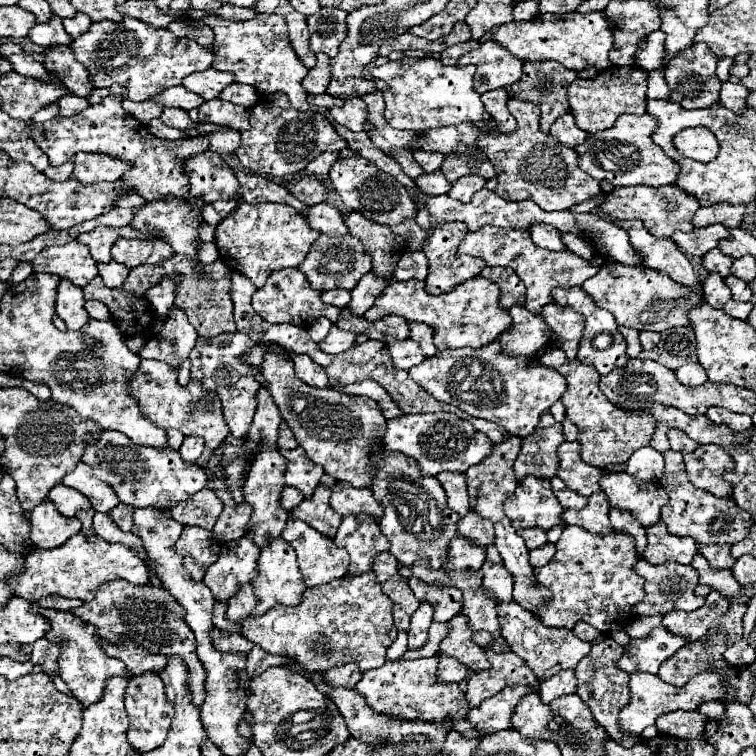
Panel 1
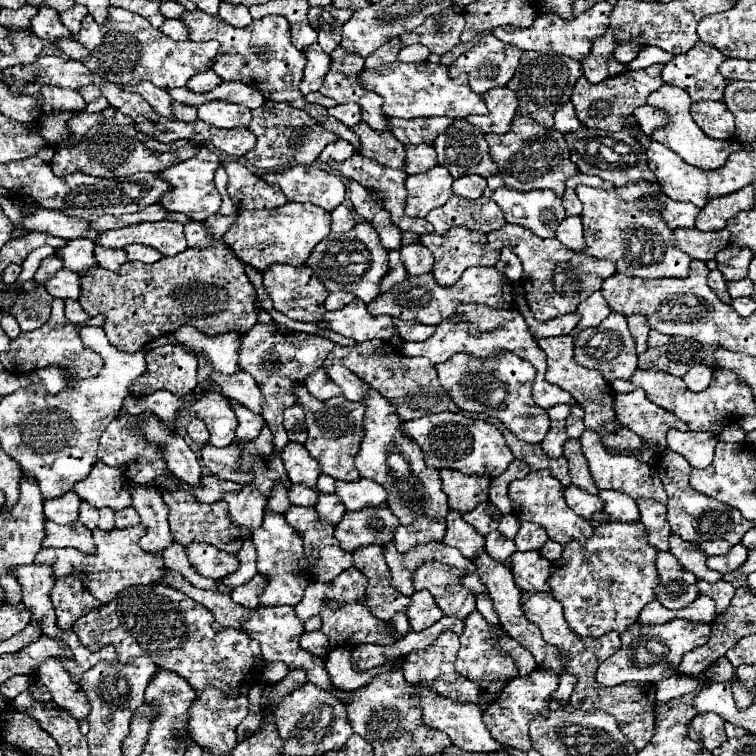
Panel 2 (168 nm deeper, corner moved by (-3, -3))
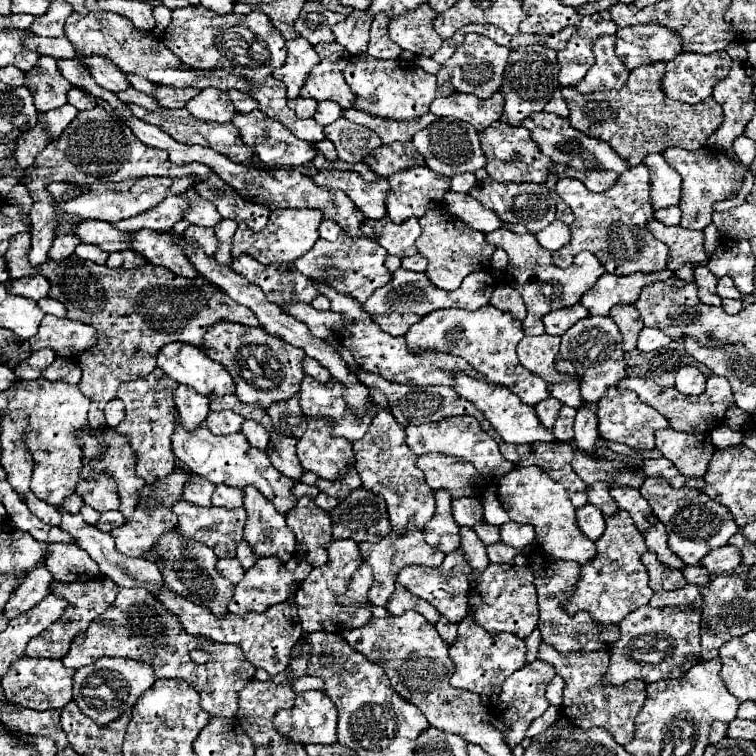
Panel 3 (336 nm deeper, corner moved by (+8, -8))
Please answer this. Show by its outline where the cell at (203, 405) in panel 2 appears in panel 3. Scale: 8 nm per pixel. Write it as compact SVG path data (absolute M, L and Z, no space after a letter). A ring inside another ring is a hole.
M210 412L208 418L208 428L214 432L214 434L232 434L232 432L238 432L244 418L240 414L234 414L234 412Z

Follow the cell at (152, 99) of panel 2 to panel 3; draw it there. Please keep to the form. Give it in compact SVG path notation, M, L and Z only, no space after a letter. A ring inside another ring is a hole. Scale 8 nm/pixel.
M80 54L80 64L90 72L90 76L96 80L98 86L102 86L114 94L120 90L126 90L130 86L126 76L122 74L122 70L112 66L112 62L108 62L108 58Z

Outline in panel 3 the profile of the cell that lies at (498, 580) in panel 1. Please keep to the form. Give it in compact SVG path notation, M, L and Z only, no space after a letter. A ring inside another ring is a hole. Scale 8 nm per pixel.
M480 520L480 524L474 526L474 532L480 536L480 540L488 546L494 542L500 542L500 534L498 534L498 526L488 524L486 520Z

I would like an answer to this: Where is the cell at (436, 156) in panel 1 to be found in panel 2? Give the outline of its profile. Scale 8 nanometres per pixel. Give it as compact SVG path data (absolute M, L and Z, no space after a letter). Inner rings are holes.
M421 143L421 145L407 145L407 173L425 173L427 169L433 169L437 165L437 153L433 145Z

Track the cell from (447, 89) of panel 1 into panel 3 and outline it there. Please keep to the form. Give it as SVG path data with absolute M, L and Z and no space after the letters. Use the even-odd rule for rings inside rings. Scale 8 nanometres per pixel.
M370 54L350 56L348 66L344 68L344 78L354 92L352 108L364 110L374 116L384 116L392 120L414 120L430 110L432 100L440 94L436 76L424 72L414 60L378 60Z

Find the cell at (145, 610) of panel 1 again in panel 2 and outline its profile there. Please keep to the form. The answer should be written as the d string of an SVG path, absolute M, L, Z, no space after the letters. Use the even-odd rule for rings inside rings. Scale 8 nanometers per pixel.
M155 583L155 585L133 585L129 589L123 589L119 597L115 597L111 603L101 605L99 609L93 609L91 613L79 617L73 625L73 630L83 645L95 647L95 645L113 645L117 647L119 661L127 663L135 657L149 657L157 667L175 671L183 679L189 681L189 685L195 689L197 699L191 703L189 709L189 733L191 739L205 751L211 753L231 753L231 749L237 745L235 729L245 719L249 699L249 689L259 683L259 673L263 671L263 655L259 649L259 643L247 633L241 633L239 629L221 627L213 615L203 609L203 605L191 601L189 597L183 597L177 589L171 589L169 585Z

